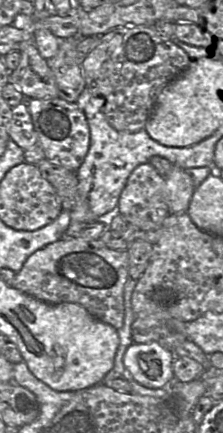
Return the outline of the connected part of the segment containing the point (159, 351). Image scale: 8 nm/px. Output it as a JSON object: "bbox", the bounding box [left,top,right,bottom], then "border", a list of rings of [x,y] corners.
{"bbox":[123,342,175,389],"border":[[[133,342],[125,351],[123,364],[126,373],[139,384],[158,389],[174,377],[172,365],[175,354],[157,342]]]}

